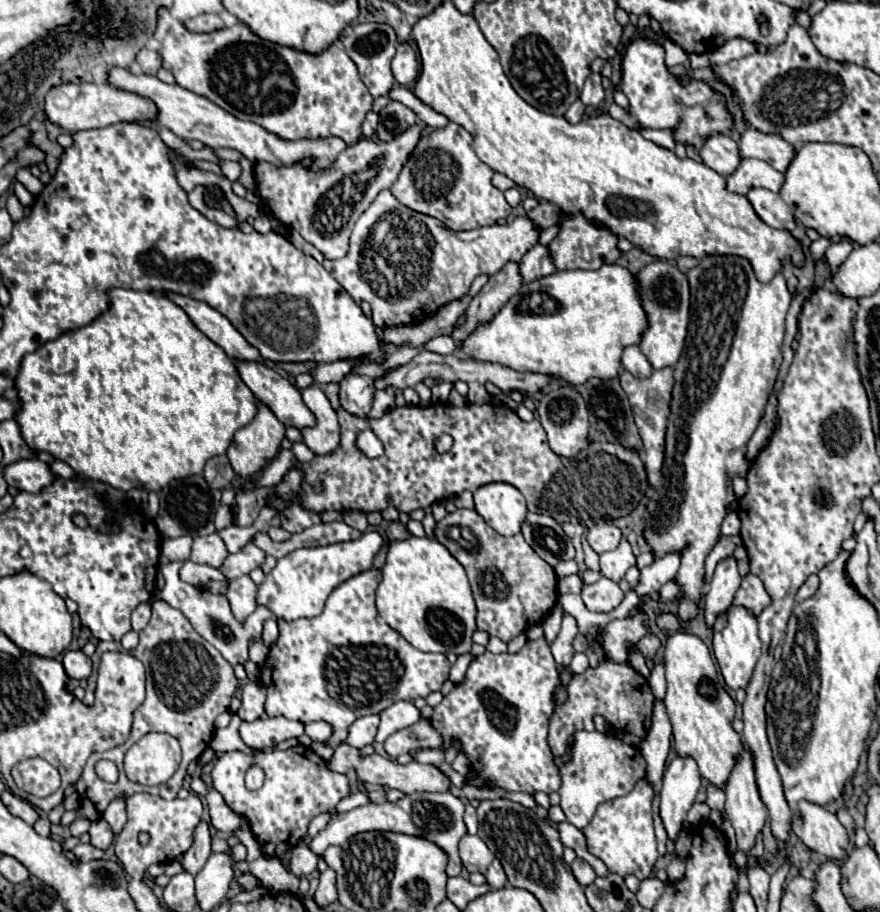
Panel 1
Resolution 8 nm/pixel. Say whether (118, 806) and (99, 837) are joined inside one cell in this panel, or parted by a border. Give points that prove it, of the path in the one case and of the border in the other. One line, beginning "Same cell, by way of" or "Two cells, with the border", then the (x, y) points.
Two cells, with the border (102, 817), (110, 824), (110, 827), (112, 827), (112, 829), (114, 830), (115, 835)

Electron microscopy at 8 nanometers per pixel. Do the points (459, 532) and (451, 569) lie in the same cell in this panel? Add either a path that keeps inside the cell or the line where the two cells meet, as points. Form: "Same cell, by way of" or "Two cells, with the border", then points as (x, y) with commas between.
Two cells, with the border (434, 537), (452, 553), (468, 574), (477, 607), (477, 630)

